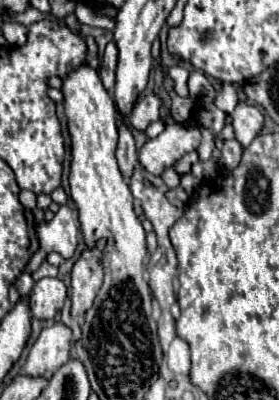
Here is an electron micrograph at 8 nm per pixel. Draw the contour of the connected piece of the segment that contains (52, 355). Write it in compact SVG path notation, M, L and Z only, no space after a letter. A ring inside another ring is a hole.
M57 322L51 328L45 328L33 348L29 350L27 362L23 366L23 374L29 378L45 378L49 380L57 368L61 368L69 360L71 348L71 330Z

